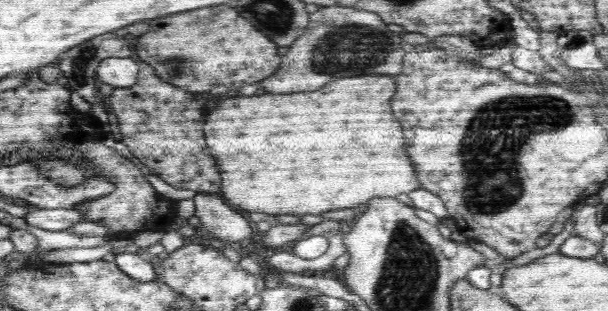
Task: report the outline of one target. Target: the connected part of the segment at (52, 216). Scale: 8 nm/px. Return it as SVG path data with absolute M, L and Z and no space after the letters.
M38 209L24 218L28 226L43 230L67 231L70 226L86 222L84 215L74 209Z

